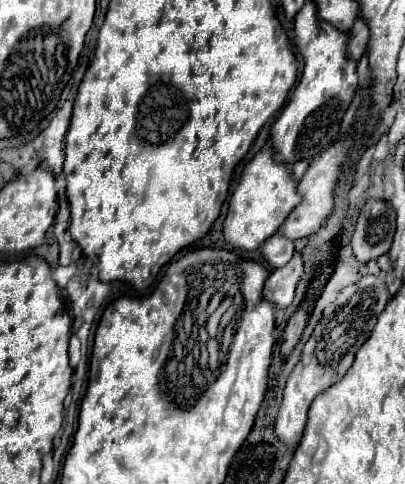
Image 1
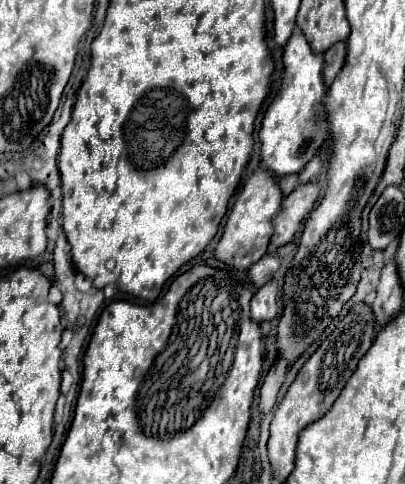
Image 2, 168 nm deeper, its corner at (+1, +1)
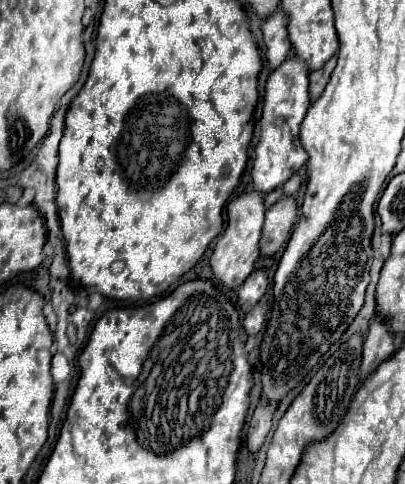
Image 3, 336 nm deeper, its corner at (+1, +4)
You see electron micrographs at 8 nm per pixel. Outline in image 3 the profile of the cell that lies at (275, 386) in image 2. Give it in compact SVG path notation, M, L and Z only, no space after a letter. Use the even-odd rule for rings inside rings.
M264 401L254 411L254 417L252 417L250 427L248 427L248 439L246 439L248 453L252 457L256 457L256 453L260 451L260 447L266 441L266 435L268 435L270 427L272 427L272 415L274 415L274 409L270 405L266 405Z

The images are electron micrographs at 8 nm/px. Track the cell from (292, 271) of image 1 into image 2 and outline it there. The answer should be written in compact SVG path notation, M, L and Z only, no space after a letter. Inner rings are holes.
M272 278L270 282L266 282L262 288L256 290L250 306L250 316L252 320L256 322L264 322L264 320L272 320L278 312L280 312L280 306L278 306L278 300L280 300L280 286L278 282Z

